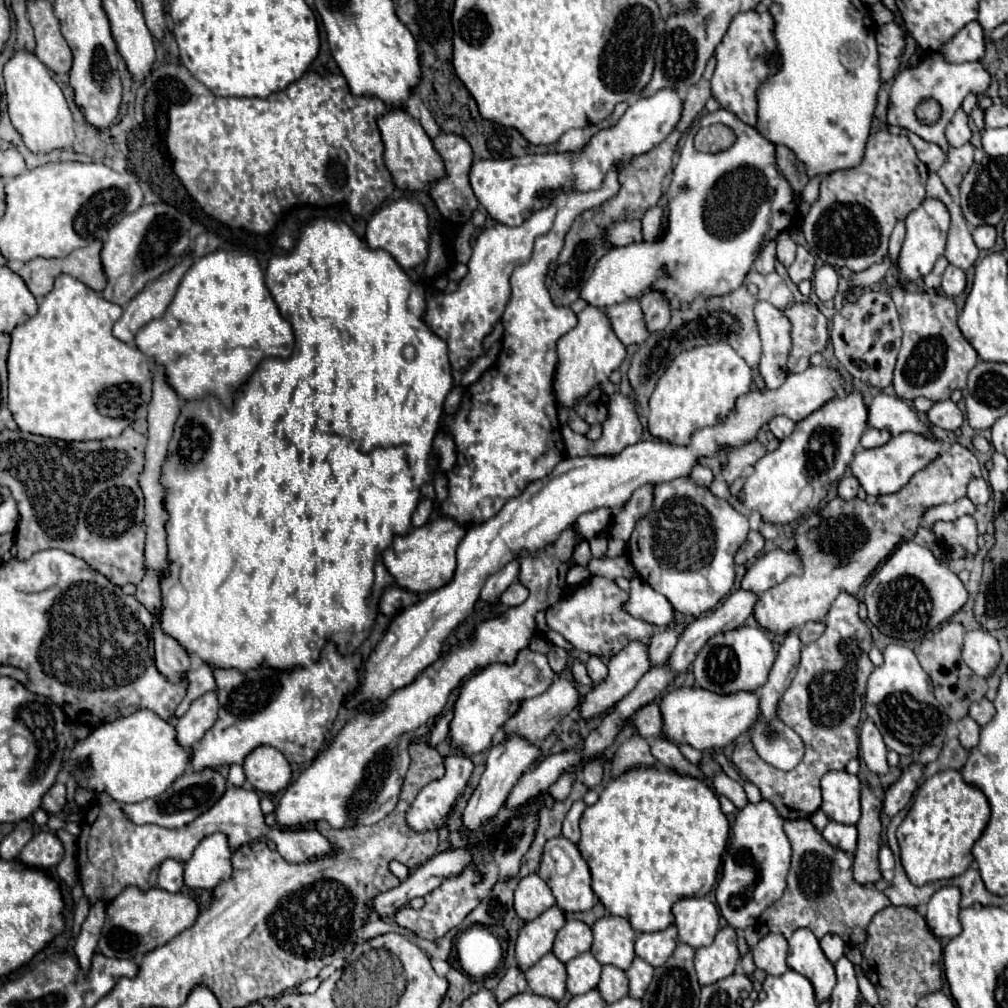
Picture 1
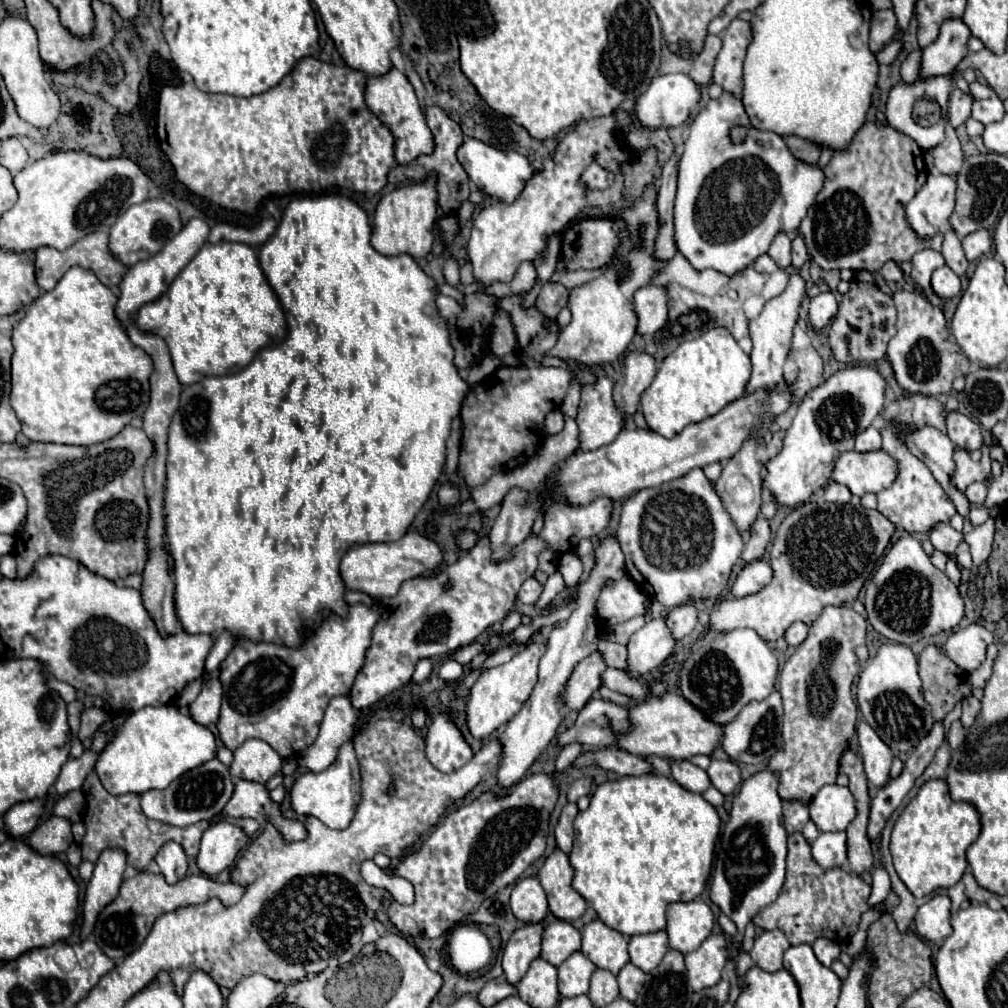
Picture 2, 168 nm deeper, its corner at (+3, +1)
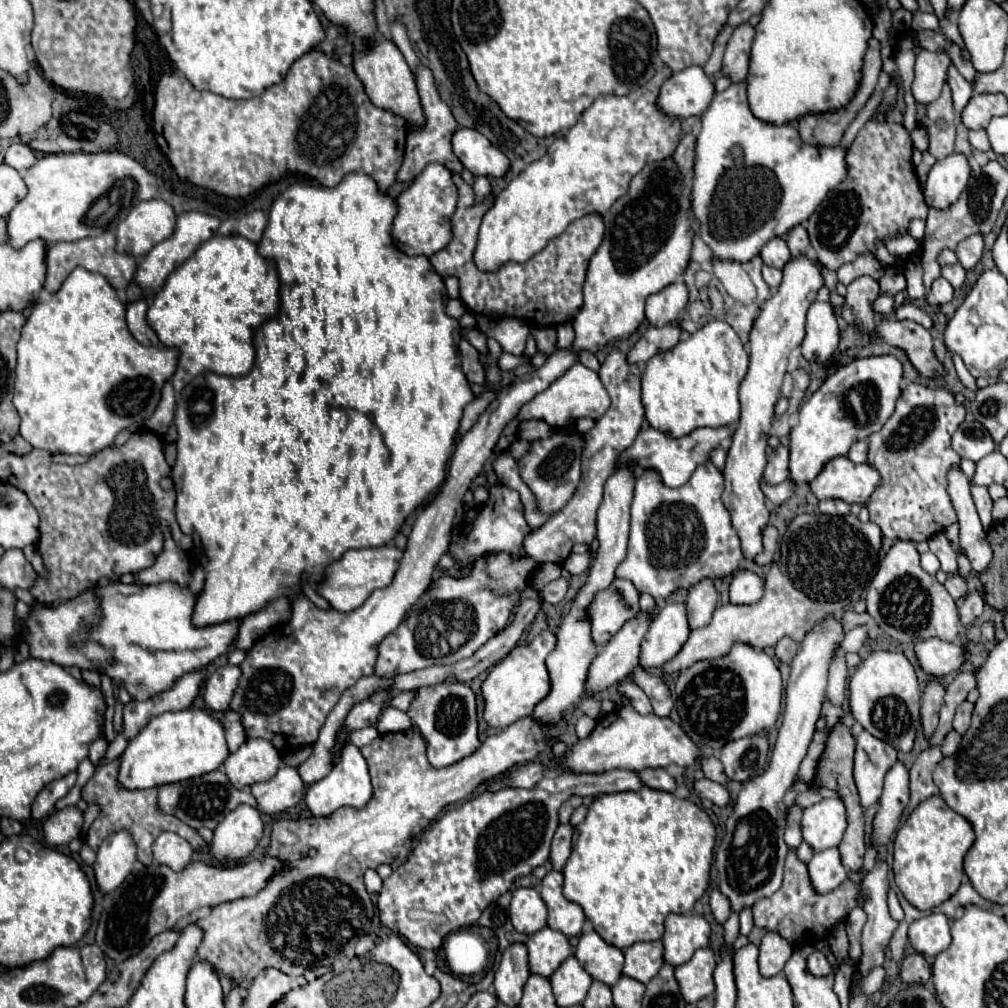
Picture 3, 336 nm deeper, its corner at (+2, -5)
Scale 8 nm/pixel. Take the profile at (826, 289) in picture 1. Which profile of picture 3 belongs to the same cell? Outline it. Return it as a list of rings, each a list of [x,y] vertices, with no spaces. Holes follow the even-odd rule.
[[[814,302],[808,310],[806,322],[806,338],[800,346],[802,356],[810,362],[826,362],[832,358],[840,340],[838,322],[830,304]]]

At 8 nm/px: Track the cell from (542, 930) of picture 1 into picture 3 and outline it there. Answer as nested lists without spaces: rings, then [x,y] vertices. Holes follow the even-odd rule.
[[[512,944],[502,954],[500,966],[494,976],[494,994],[496,998],[506,1006],[518,1006],[522,998],[522,988],[530,976],[528,970],[528,952],[524,950],[524,944]]]

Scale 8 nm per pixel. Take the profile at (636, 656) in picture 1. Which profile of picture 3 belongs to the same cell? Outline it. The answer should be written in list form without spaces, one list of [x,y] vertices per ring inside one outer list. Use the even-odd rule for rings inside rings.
[[[668,602],[654,618],[642,642],[640,664],[646,668],[660,668],[672,660],[690,636],[686,604]]]

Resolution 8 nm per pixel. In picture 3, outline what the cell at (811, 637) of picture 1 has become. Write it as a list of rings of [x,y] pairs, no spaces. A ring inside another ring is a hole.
[[[782,638],[776,644],[776,658],[784,664],[790,664],[794,656],[796,656],[796,642],[792,642],[790,638]]]

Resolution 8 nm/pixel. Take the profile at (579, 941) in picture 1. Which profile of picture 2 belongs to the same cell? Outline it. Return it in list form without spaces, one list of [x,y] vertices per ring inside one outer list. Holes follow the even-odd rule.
[[[557,920],[545,926],[543,944],[541,944],[543,960],[551,962],[553,966],[559,966],[565,958],[569,958],[579,948],[581,948],[581,932],[573,924],[565,920]]]

